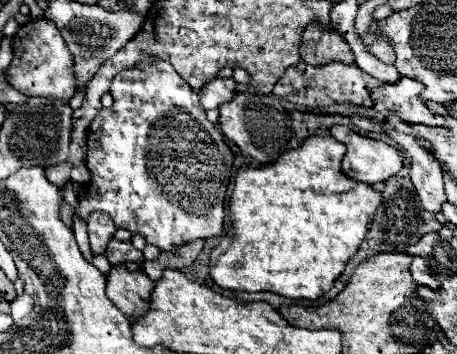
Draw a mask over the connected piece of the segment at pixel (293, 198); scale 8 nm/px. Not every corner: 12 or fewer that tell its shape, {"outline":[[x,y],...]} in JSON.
{"outline":[[348,126],[238,170],[220,288],[318,300],[400,172]]}

